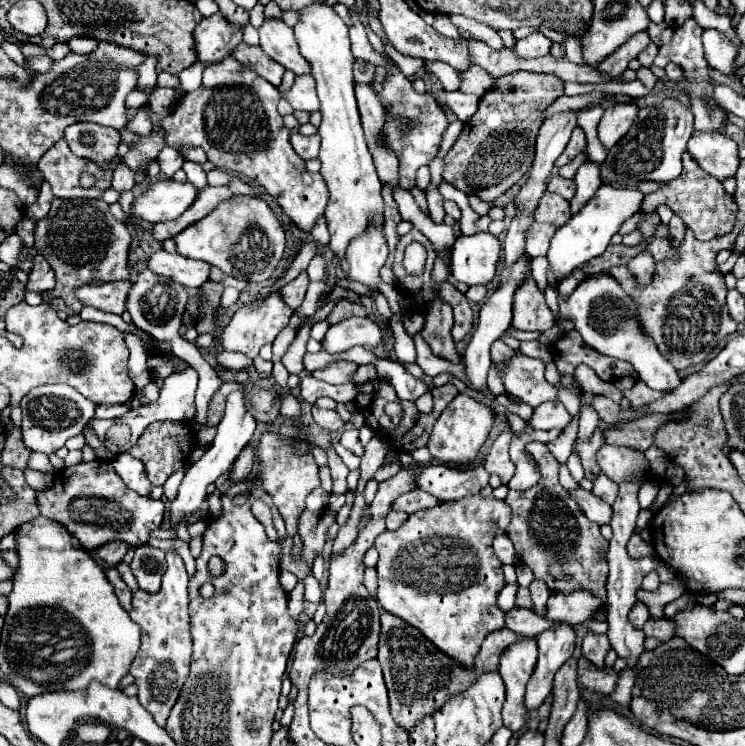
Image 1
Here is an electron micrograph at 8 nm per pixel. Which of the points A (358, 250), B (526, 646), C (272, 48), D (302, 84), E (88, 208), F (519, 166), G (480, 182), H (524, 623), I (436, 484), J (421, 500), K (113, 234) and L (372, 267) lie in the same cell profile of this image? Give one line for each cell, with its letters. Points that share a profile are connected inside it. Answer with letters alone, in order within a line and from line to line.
A L
B
C
D
E K
F G
H
I
J

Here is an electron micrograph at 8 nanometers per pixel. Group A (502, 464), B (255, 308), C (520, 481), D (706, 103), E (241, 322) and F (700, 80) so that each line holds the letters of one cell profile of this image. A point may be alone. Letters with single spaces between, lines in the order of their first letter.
A
B E
C
D F

